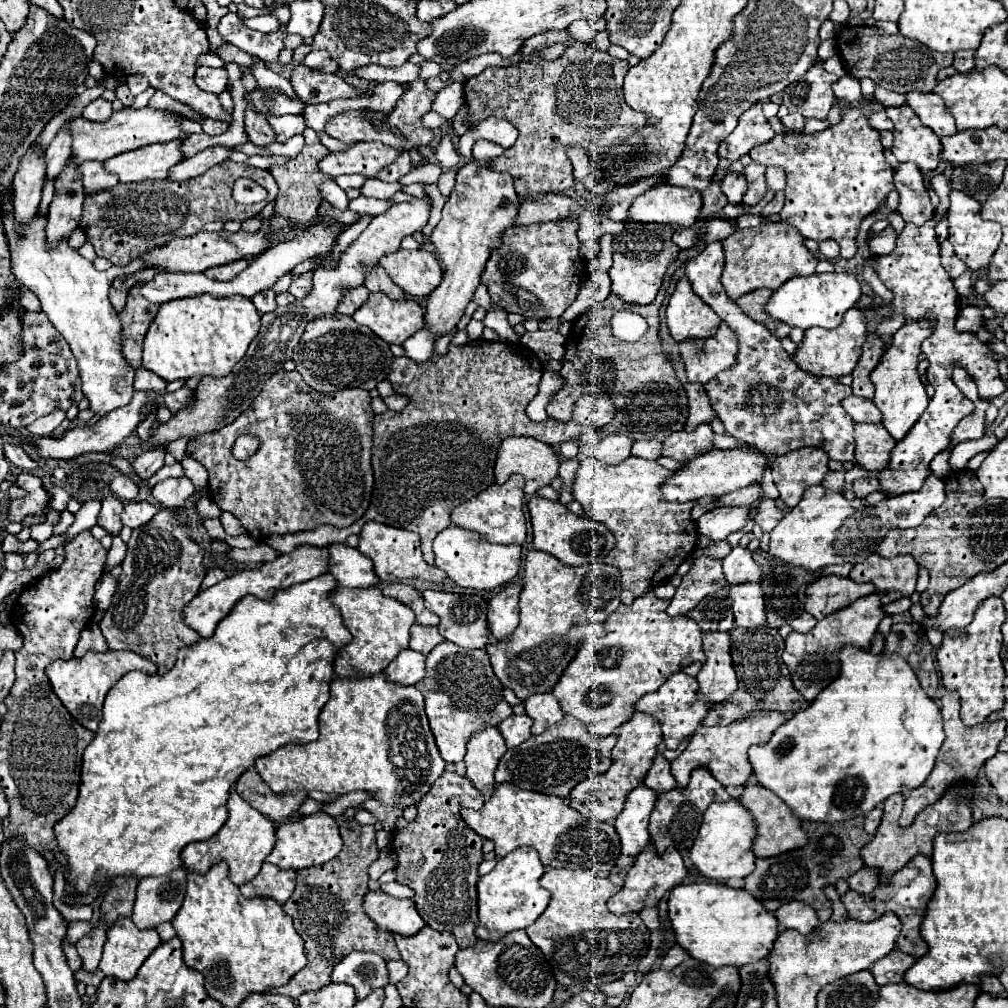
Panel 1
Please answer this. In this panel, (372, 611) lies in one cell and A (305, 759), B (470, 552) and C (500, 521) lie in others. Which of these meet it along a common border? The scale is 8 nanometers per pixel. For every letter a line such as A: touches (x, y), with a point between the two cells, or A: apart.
A: touches (359, 675)
B: apart
C: apart

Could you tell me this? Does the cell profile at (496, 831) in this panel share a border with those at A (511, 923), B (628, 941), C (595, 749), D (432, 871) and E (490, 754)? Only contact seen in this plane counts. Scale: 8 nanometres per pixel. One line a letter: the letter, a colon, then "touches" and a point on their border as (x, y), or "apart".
A: touches (529, 846)
B: touches (578, 868)
C: touches (531, 789)
D: touches (467, 823)
E: touches (492, 792)

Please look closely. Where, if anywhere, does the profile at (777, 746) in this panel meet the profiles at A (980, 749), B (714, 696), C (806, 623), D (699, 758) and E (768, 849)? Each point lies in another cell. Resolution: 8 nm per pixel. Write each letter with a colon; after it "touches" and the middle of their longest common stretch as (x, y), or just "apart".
A: touches (937, 753)
B: apart
C: apart
D: touches (761, 743)
E: touches (781, 800)

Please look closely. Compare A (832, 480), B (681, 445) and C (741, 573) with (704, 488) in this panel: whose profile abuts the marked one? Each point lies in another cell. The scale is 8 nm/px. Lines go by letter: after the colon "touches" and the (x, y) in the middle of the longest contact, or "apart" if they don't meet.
A: apart
B: touches (700, 454)
C: apart

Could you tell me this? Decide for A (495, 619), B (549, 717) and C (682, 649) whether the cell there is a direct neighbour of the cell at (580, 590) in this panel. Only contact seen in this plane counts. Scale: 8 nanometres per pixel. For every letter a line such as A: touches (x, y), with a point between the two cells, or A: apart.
A: touches (518, 619)
B: touches (535, 693)
C: touches (579, 643)

